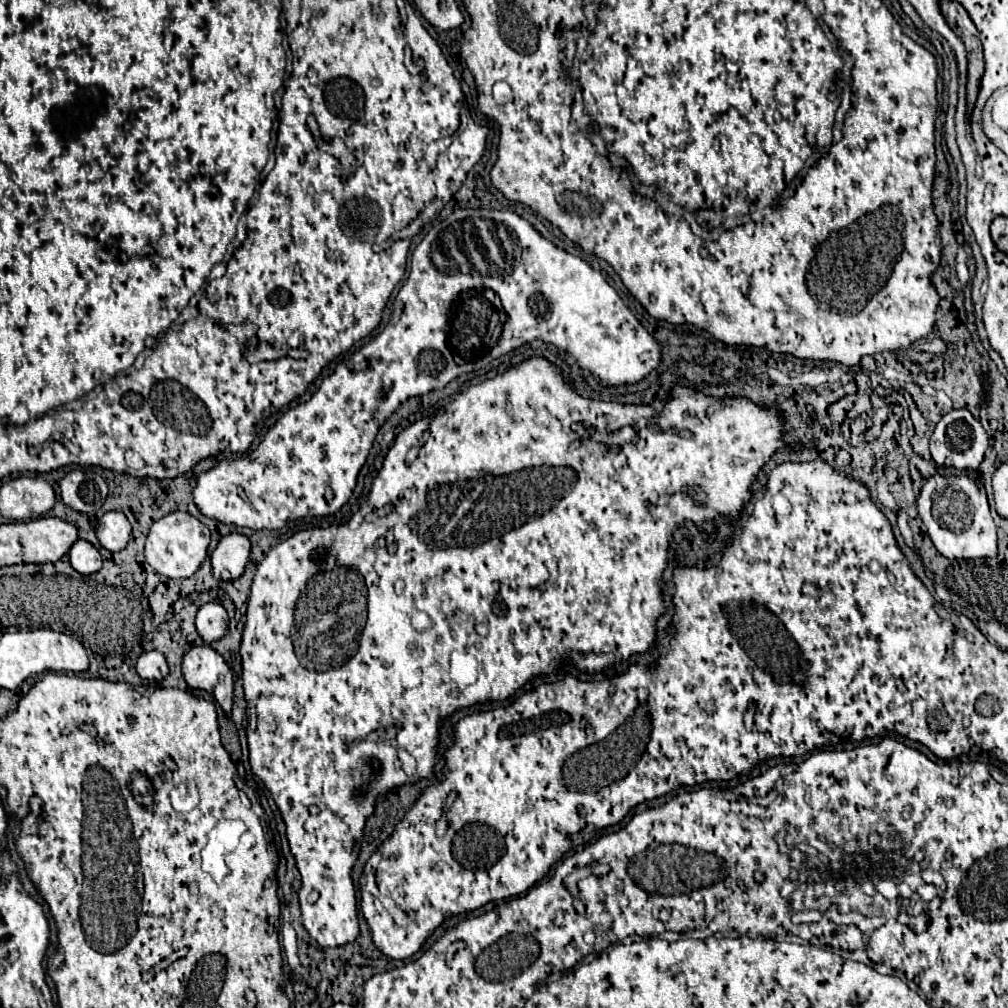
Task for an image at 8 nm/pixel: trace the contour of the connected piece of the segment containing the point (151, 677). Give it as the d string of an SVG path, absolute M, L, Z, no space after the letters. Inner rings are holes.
M146 651L138 657L136 671L146 681L162 681L168 675L168 665L160 651Z

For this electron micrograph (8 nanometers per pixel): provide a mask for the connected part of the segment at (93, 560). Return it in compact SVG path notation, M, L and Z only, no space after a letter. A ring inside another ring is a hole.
M78 539L72 545L68 555L70 555L70 565L82 575L92 575L102 569L102 555L98 553L98 549L92 543L88 543L84 539Z

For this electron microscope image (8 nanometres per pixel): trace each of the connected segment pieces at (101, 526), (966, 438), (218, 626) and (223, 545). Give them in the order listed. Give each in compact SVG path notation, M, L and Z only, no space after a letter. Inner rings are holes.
M120 511L104 513L96 527L96 537L100 545L108 551L122 551L130 541L130 533L132 525L126 519L126 515Z
M952 409L948 411L936 425L930 437L930 453L938 467L954 467L958 471L976 471L984 459L984 453L990 445L988 433L980 425L978 419L972 417L968 409Z
M204 603L196 615L196 629L206 643L220 639L228 629L228 615L220 603Z
M230 533L218 541L218 547L210 555L212 571L216 579L238 579L250 557L250 539L242 533Z

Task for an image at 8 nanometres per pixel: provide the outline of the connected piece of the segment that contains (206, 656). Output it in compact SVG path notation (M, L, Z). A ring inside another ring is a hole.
M198 645L184 653L182 675L192 689L204 689L216 697L220 707L230 715L234 697L234 677L224 657L210 645Z

